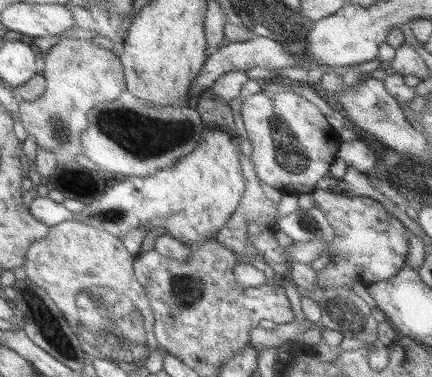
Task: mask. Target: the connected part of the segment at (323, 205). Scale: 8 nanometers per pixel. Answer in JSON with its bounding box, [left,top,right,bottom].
[312,188,409,295]

